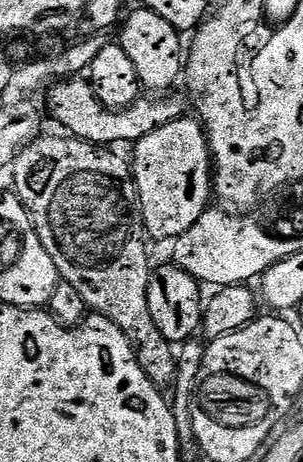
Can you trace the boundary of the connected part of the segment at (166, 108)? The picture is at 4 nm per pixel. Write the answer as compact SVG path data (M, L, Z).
M85 76L58 80L48 87L48 94L49 110L59 125L66 126L69 129L66 131L74 138L96 142L106 148L112 147L112 142L136 144L143 136L155 132L155 128L163 128L163 124L171 124L186 113L185 106L179 99L169 98L173 96L142 96L123 110L109 110L98 100L92 81Z

